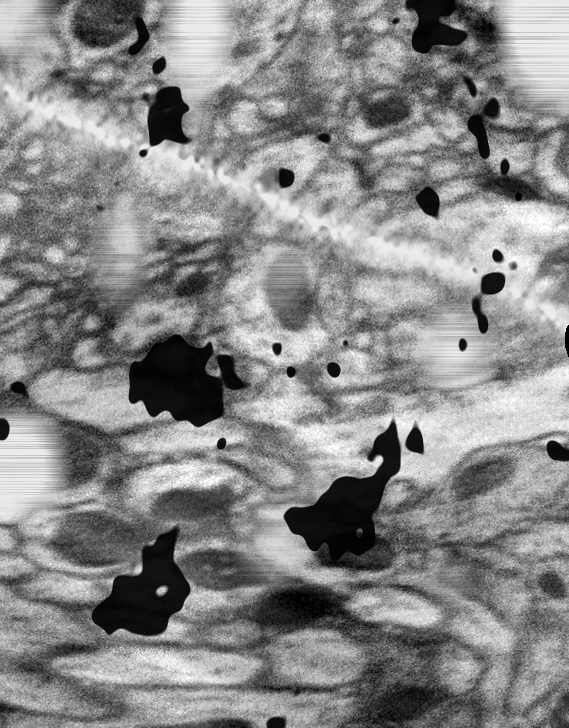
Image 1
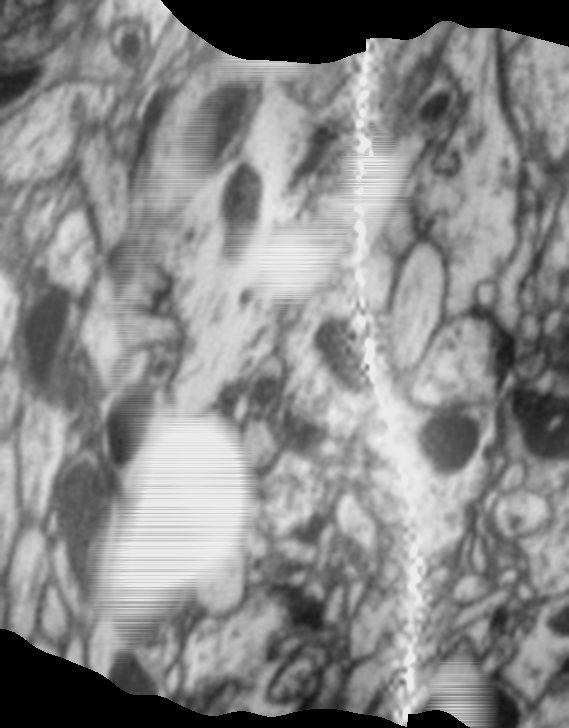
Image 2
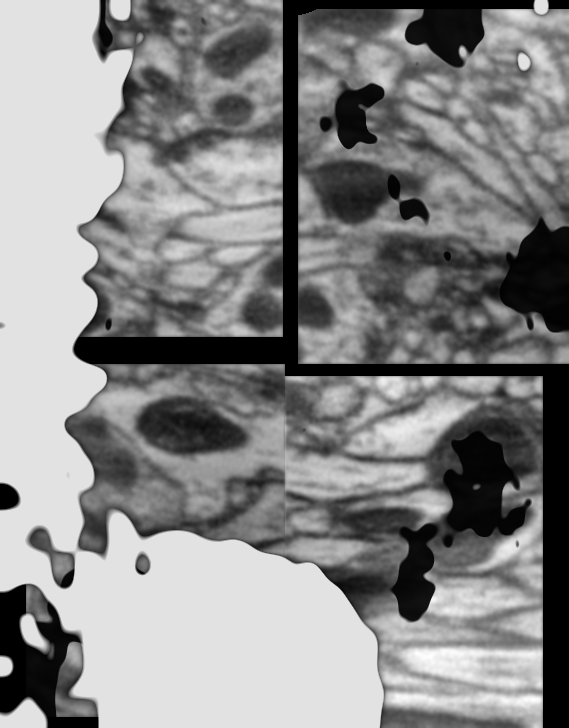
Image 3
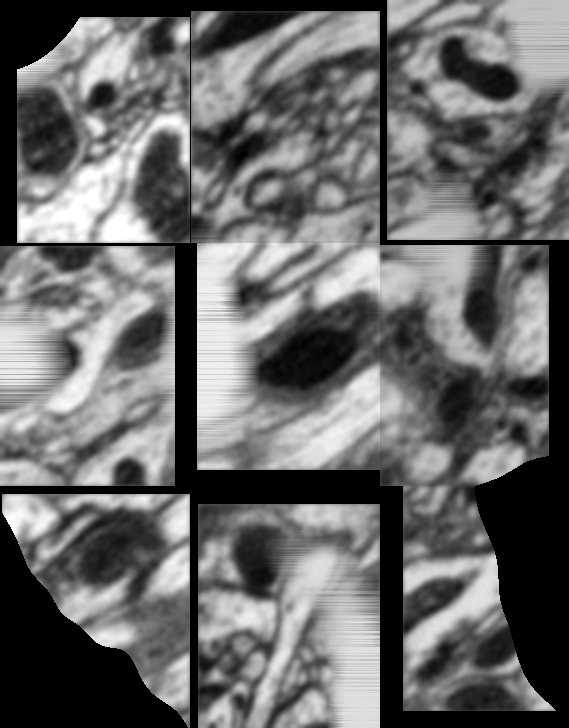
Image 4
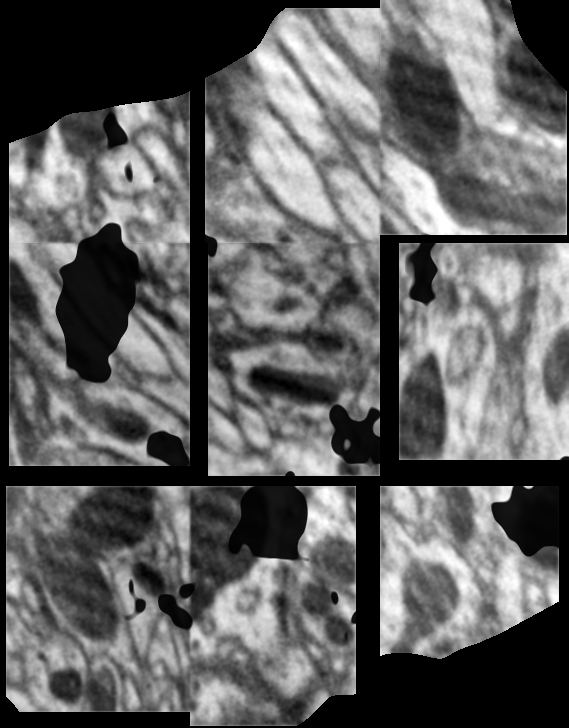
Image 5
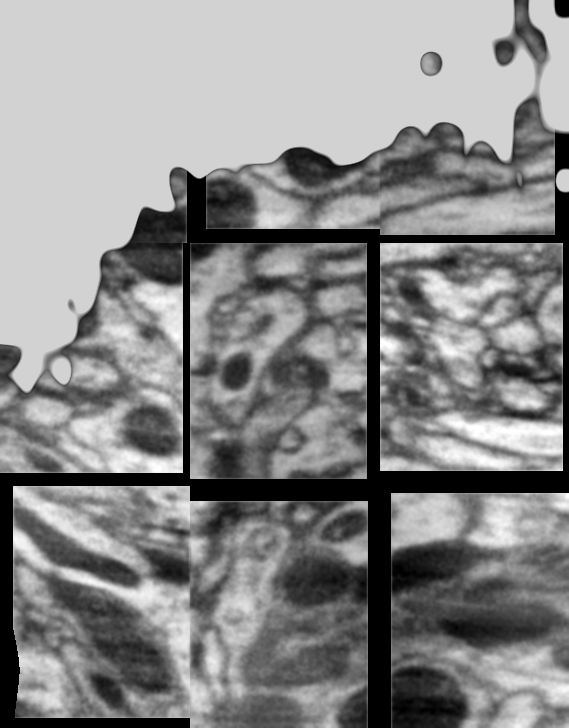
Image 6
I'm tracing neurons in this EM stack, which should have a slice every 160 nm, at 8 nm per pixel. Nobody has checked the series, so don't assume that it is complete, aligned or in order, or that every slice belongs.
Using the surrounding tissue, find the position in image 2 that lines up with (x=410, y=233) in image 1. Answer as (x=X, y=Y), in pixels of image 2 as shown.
(x=451, y=275)

